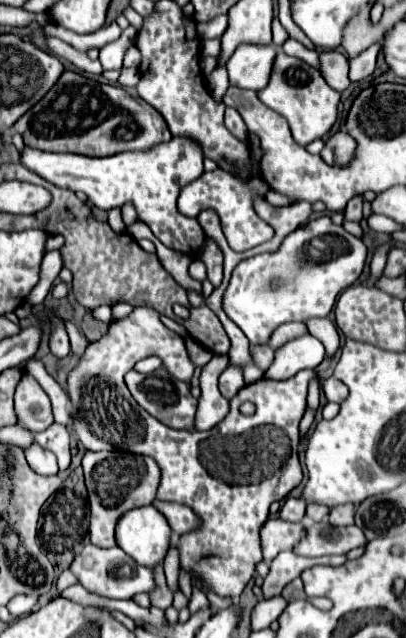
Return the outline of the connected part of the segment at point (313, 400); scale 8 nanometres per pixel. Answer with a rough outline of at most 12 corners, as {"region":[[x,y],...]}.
{"region":[[316,379],[309,384],[307,407],[319,408],[320,387]]}

